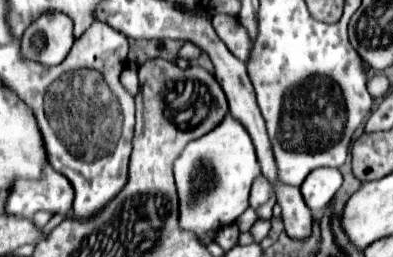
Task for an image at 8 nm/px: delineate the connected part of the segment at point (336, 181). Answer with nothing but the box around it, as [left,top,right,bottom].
[300,168,342,214]

